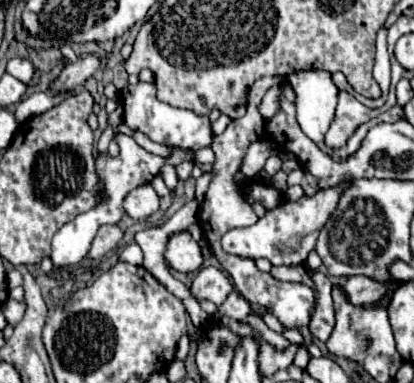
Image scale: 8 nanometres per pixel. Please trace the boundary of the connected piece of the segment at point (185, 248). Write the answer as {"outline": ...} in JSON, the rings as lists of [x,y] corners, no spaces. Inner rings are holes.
{"outline":[[[190,231],[174,233],[174,235],[168,239],[164,257],[166,257],[166,261],[168,261],[170,267],[174,267],[176,271],[182,271],[182,273],[196,271],[196,269],[200,269],[200,265],[202,265],[200,245],[192,239]]]}

